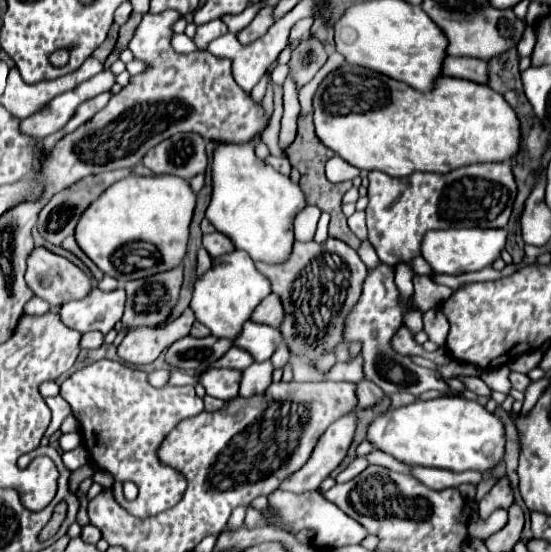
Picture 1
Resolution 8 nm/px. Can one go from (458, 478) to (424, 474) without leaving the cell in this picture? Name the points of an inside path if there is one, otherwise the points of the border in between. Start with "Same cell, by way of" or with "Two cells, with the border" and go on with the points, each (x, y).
Same cell, by way of (441, 476)

